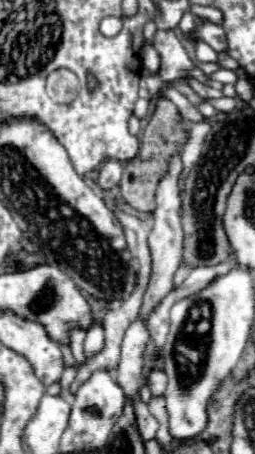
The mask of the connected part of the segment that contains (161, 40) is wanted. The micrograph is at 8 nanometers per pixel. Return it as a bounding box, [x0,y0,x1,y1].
[138,31,222,101]

